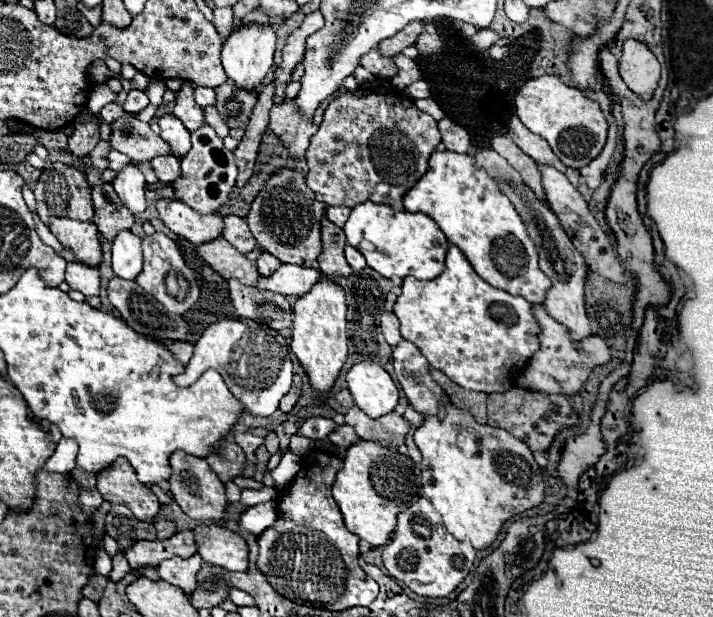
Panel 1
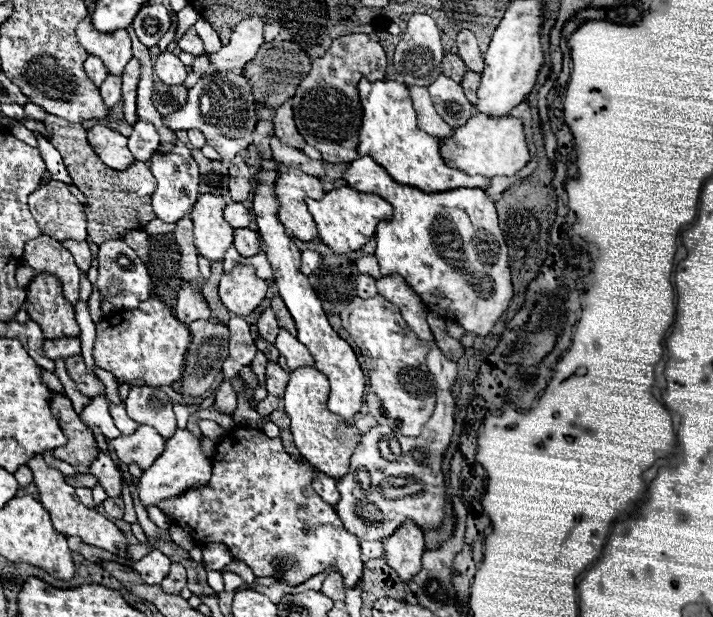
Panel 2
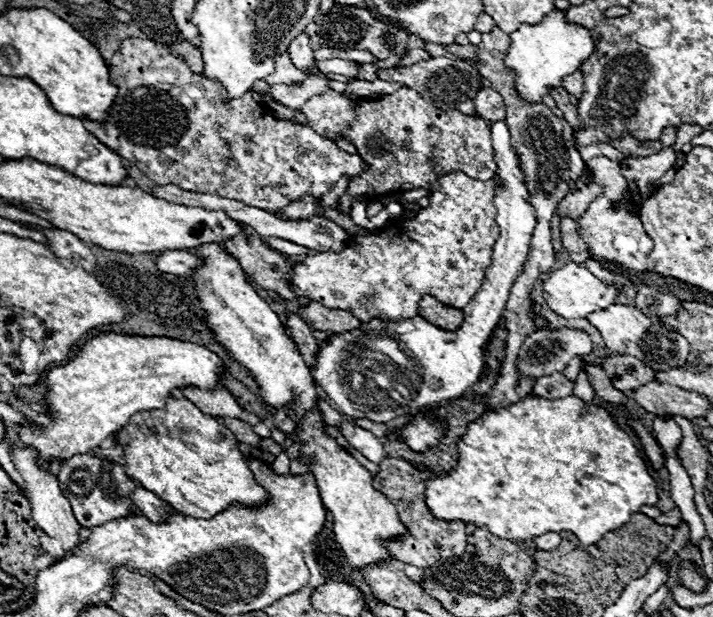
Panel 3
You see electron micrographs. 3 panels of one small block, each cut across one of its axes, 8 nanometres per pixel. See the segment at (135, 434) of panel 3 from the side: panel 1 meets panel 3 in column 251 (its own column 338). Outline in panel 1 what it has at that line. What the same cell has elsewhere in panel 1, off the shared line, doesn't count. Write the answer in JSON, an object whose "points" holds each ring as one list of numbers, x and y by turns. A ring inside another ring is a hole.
{"points":[[360,438,346,450,342,470,338,470,332,486,332,496,344,514,346,528,374,548,384,546,390,540,390,534,396,530,398,512,404,512,418,502,422,496,420,492,420,468,416,462,378,442]]}

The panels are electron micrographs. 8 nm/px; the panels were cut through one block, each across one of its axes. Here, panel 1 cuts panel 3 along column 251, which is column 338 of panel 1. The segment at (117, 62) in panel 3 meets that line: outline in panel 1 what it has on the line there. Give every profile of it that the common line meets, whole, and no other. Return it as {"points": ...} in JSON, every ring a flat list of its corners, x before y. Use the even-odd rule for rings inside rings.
{"points":[[342,88,328,104,324,120,310,140,306,152,310,172,306,182,314,190,316,200,326,206,354,208,370,200,402,212,406,190,428,170,428,158,438,144,440,132,436,120,418,110,410,98,402,96,400,100,394,94,378,94,374,90,356,96,348,88],[352,124,394,124,394,128,352,128],[380,184,392,188,382,188]]}

